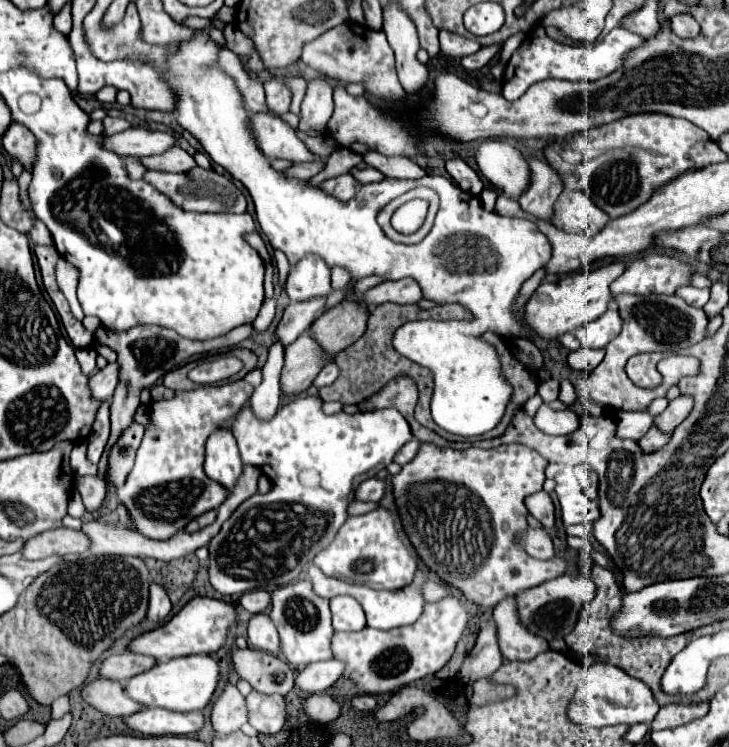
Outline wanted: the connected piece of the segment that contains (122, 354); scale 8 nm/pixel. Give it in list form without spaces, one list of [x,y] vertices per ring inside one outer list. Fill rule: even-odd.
[[[239,325],[237,329],[229,331],[227,335],[215,337],[211,341],[189,341],[175,331],[167,331],[163,327],[133,327],[131,331],[107,331],[103,327],[97,329],[95,339],[101,345],[111,347],[117,353],[117,361],[121,363],[121,381],[119,387],[111,399],[111,437],[107,441],[107,447],[103,451],[103,457],[99,461],[99,479],[107,479],[107,463],[109,463],[109,451],[113,443],[119,441],[123,431],[133,423],[133,415],[139,407],[139,391],[143,387],[153,385],[157,379],[161,379],[169,369],[177,369],[181,363],[185,363],[189,357],[199,355],[199,353],[209,353],[209,351],[225,351],[229,347],[235,347],[237,343],[245,341],[251,337],[253,327],[251,325]]]

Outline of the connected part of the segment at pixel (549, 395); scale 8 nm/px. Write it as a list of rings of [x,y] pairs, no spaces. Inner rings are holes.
[[[547,379],[543,383],[539,383],[539,391],[537,391],[543,399],[543,403],[551,403],[557,399],[559,395],[559,381],[557,379]]]

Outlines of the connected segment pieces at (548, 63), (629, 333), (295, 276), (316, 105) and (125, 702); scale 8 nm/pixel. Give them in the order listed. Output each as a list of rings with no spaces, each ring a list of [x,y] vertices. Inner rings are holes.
[[[535,27],[527,33],[521,47],[511,55],[505,75],[503,75],[503,97],[509,101],[519,99],[533,83],[543,79],[567,79],[567,81],[595,81],[617,67],[621,67],[623,57],[627,51],[639,47],[643,43],[643,37],[629,33],[621,27],[615,27],[607,35],[607,45],[561,45],[553,39],[549,39],[543,31],[543,27]]]
[[[617,295],[615,303],[619,307],[619,315],[623,319],[621,333],[605,347],[605,359],[601,365],[587,377],[589,395],[599,405],[609,405],[615,409],[627,409],[627,411],[643,411],[647,405],[655,399],[667,393],[667,387],[655,387],[655,389],[641,389],[637,387],[625,373],[625,363],[631,355],[639,353],[651,353],[651,351],[663,351],[663,353],[677,353],[683,351],[689,345],[695,345],[703,339],[705,327],[707,327],[707,315],[703,309],[691,307],[683,303],[677,295]]]
[[[305,255],[299,259],[287,277],[285,291],[291,301],[305,301],[313,297],[325,297],[331,289],[331,269],[319,255]]]
[[[317,77],[309,81],[307,95],[301,103],[299,129],[307,135],[325,133],[327,121],[333,113],[333,87],[327,77]]]
[[[97,679],[97,681],[91,681],[89,685],[85,685],[83,699],[91,707],[95,707],[111,717],[129,717],[143,709],[141,703],[135,703],[127,695],[123,683],[111,681],[111,679]]]

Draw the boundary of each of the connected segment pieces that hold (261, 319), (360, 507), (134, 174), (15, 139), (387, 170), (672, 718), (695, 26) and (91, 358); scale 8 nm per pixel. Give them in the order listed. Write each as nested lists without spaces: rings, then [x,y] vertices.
[[[267,299],[257,315],[257,319],[253,321],[253,327],[257,333],[261,331],[267,331],[271,325],[273,325],[273,319],[275,319],[275,311],[277,311],[277,301],[275,299]]]
[[[353,501],[349,507],[349,515],[363,515],[363,513],[373,511],[375,507],[379,507],[379,505],[373,501]]]
[[[129,157],[129,159],[125,161],[125,165],[127,165],[127,171],[129,171],[131,179],[143,179],[143,175],[147,173],[147,167],[145,167],[139,159]]]
[[[11,123],[11,127],[1,137],[3,149],[9,153],[9,157],[15,157],[21,161],[23,167],[33,167],[35,161],[35,137],[31,131],[27,131],[25,125]]]
[[[371,153],[371,155],[363,155],[365,163],[379,169],[385,177],[399,177],[399,179],[419,179],[425,175],[425,171],[409,159],[403,157],[395,157],[395,159],[387,159],[385,155],[379,153]]]
[[[701,701],[701,703],[691,703],[691,705],[685,705],[685,703],[669,703],[669,705],[663,705],[659,709],[659,713],[655,715],[653,723],[651,723],[651,729],[653,731],[663,731],[663,729],[669,729],[669,727],[679,727],[679,725],[685,725],[697,717],[703,717],[707,713],[707,703]]]
[[[681,13],[681,15],[675,15],[673,19],[671,19],[671,27],[675,29],[675,33],[679,35],[679,37],[697,37],[699,35],[699,23],[691,17],[691,15],[687,15],[687,13]]]
[[[92,347],[75,349],[75,355],[77,355],[77,361],[79,361],[83,373],[85,373],[85,375],[93,375],[97,370],[96,358],[98,354],[95,349]]]

